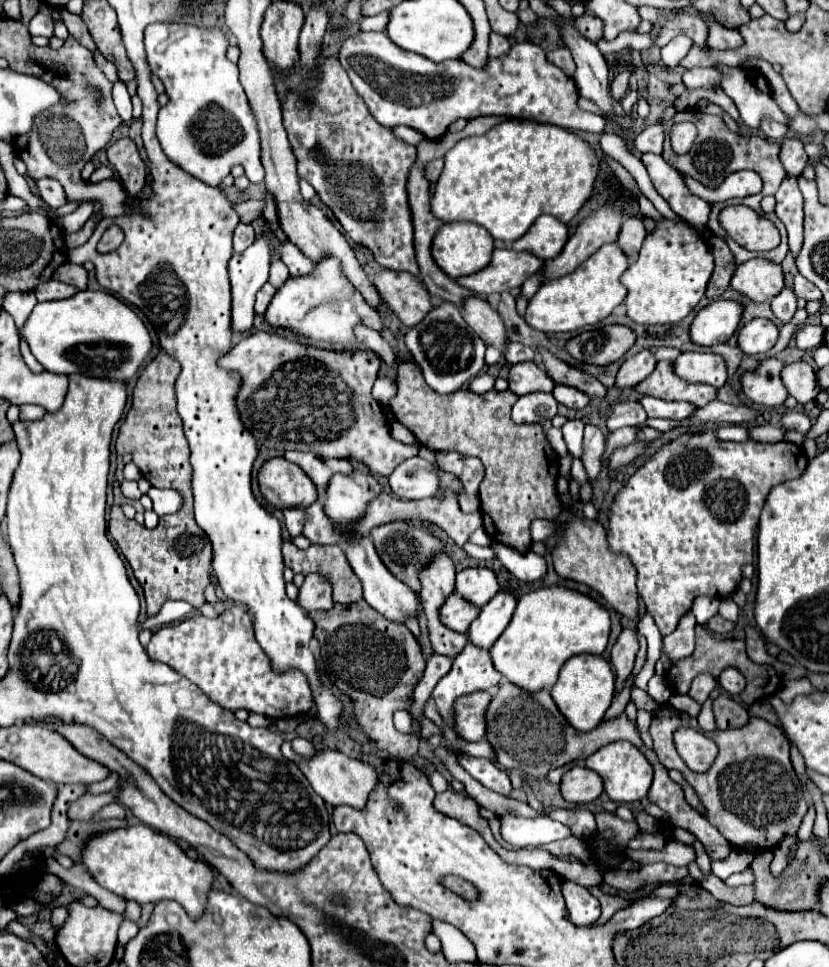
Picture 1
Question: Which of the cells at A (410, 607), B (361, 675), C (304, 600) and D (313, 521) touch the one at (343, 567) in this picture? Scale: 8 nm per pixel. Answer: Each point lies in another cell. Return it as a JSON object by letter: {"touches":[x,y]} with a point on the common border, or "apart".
{"A":{"touches":[353,570]},"B":{"touches":[348,603]},"C":{"touches":[325,579]},"D":{"touches":[326,544]}}

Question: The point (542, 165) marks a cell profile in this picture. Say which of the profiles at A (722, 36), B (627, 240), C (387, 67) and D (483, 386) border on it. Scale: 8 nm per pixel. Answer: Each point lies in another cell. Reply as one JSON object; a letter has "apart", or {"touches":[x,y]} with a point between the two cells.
{"A":"apart","B":"apart","C":{"touches":[540,122]},"D":"apart"}

